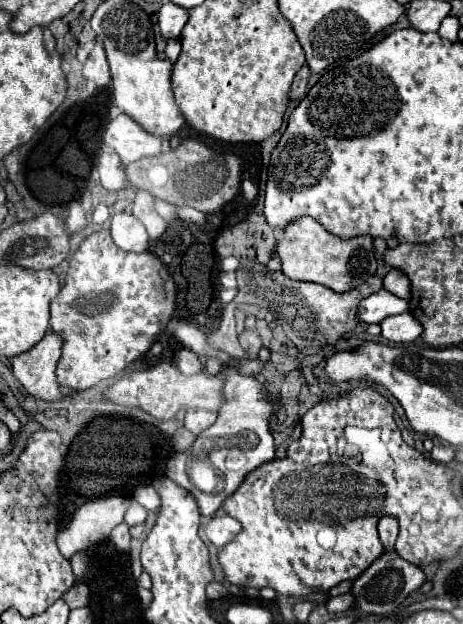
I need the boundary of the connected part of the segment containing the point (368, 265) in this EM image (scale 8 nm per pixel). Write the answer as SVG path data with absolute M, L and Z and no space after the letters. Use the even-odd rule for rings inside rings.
M299 218L299 222L293 222L293 226L287 226L283 240L277 244L277 254L283 264L283 274L291 280L317 282L335 292L347 292L355 288L359 280L367 280L377 270L373 238L335 238L333 234L327 234L327 230L323 230L323 226L319 226L319 222L313 218Z

